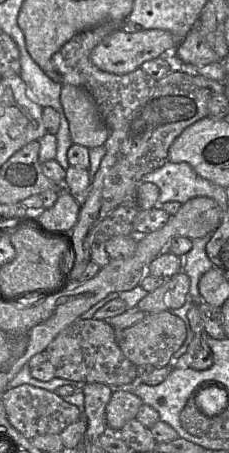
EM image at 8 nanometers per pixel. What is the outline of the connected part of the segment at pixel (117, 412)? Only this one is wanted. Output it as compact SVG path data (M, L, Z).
M131 390L114 392L106 406L106 421L109 430L119 432L129 420L136 418L143 404L143 400Z

